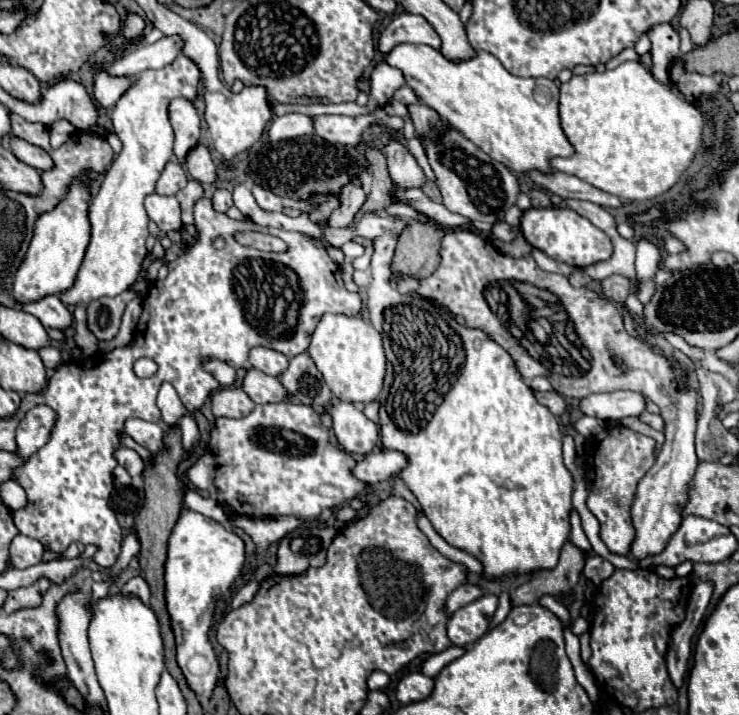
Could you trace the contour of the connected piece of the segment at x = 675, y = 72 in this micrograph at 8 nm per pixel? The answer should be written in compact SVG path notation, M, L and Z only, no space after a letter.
M677 59L671 69L669 69L669 79L671 83L689 99L697 105L697 97L713 97L721 91L721 75L699 75L691 73L685 69L685 63Z

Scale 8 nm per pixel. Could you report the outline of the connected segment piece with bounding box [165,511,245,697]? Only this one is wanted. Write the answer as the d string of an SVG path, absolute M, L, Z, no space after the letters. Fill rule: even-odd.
M195 511L181 513L169 537L169 553L165 563L165 601L167 611L171 615L171 625L181 627L181 643L177 645L177 665L181 667L189 687L197 695L209 697L213 693L213 687L217 685L219 663L207 633L213 623L215 601L237 579L243 561L245 561L243 541L235 533L227 531L221 523L201 513ZM195 655L205 657L203 675L195 675L189 671L189 659Z

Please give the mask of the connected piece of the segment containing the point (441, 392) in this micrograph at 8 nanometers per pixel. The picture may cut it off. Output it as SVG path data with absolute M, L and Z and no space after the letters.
M244 184L234 188L232 198L247 219L261 226L303 231L329 241L333 247L342 247L356 236L367 237L373 243L373 281L367 291L367 307L373 327L383 335L387 355L387 375L379 397L379 427L383 447L399 451L407 457L407 467L399 473L399 477L421 503L433 529L449 545L467 551L481 561L485 579L497 579L509 573L529 575L531 571L539 571L539 567L555 567L559 551L571 533L569 513L573 509L573 475L563 463L559 423L547 407L535 401L533 391L523 383L505 349L487 339L483 331L467 329L457 323L447 309L431 303L429 299L423 299L417 293L401 295L393 287L389 279L389 263L407 221L399 215L365 213L357 225L319 229L305 213L293 219L283 213L263 211Z

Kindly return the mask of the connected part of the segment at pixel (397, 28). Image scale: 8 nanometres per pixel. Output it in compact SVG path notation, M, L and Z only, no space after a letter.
M399 13L395 19L387 25L387 29L379 37L379 49L387 53L397 43L423 43L431 45L435 49L441 47L441 39L437 31L423 19L423 15L411 15L411 13Z

